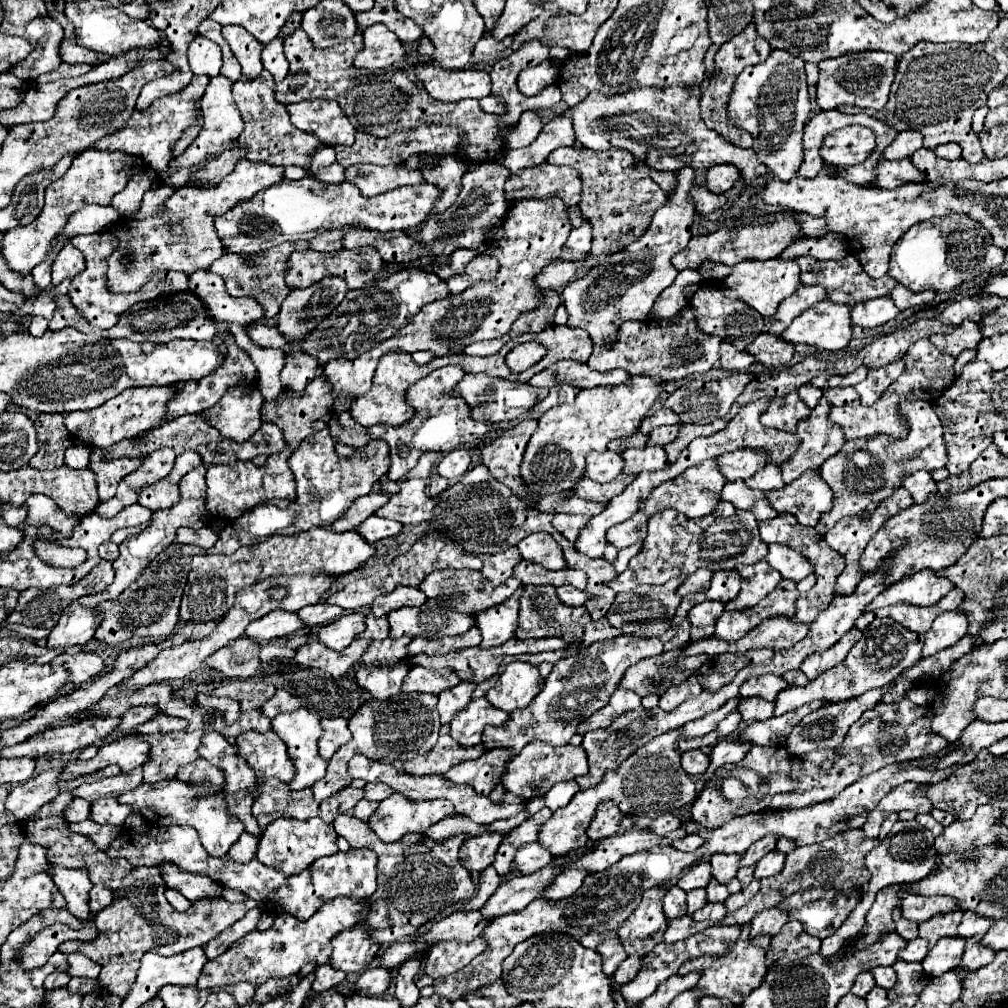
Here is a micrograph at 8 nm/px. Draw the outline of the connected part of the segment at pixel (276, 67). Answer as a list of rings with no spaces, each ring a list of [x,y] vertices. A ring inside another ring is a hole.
[[[274,38],[274,42],[268,42],[262,50],[262,64],[264,68],[274,76],[274,82],[284,80],[288,74],[288,60],[284,56],[282,38]]]

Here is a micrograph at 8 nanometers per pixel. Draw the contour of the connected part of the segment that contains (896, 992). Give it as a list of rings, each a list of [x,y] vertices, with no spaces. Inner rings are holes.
[[[898,960],[894,964],[894,970],[898,974],[898,982],[892,990],[888,990],[890,1000],[898,996],[908,996],[908,994],[920,994],[926,988],[926,982],[930,982],[930,976],[926,976],[920,962]]]

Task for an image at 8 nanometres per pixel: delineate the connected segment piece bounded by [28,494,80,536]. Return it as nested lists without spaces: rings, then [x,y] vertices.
[[[34,494],[32,496],[32,504],[28,500],[28,524],[48,524],[52,526],[56,532],[62,532],[64,536],[72,534],[72,528],[80,522],[80,516],[76,514],[64,514],[52,498],[42,496],[42,494]]]

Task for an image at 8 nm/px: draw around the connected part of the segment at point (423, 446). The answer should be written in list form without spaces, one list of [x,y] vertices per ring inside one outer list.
[[[446,366],[446,368],[432,372],[430,376],[422,378],[422,380],[418,380],[414,386],[410,386],[410,390],[406,390],[406,402],[410,402],[414,416],[412,416],[412,422],[406,422],[406,426],[364,428],[364,426],[358,426],[358,422],[354,422],[354,418],[350,418],[348,412],[340,412],[340,414],[332,416],[328,430],[336,442],[346,444],[346,446],[354,446],[354,448],[366,446],[370,438],[386,440],[390,450],[392,450],[392,466],[390,466],[388,478],[400,480],[408,470],[412,470],[416,466],[420,454],[424,454],[424,452],[450,452],[462,444],[474,442],[476,438],[484,436],[490,430],[490,424],[474,422],[470,418],[470,408],[464,404],[462,398],[454,398],[448,394],[450,390],[454,389],[454,383],[458,383],[464,375],[462,366]]]

